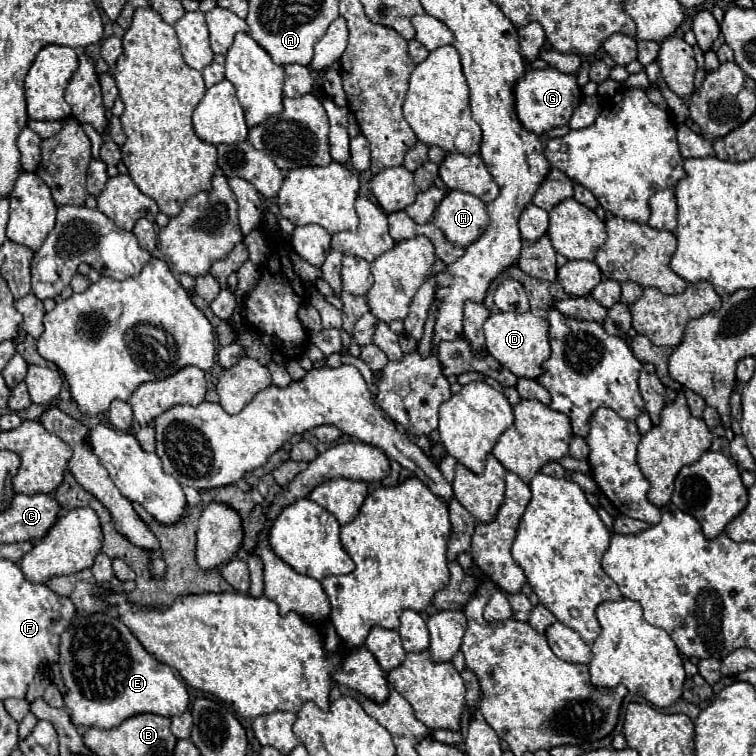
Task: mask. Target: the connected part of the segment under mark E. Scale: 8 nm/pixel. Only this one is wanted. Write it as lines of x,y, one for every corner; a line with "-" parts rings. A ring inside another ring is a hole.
93,613
89,617
77,617
71,623
71,627
61,635
59,655
61,655
59,657
61,675
69,689
69,693
65,695
65,707
71,713
73,725
113,729
113,727
119,727
125,719
141,713
175,717
187,711
189,693
187,693
185,681
179,679
171,667
155,661
135,639
135,635
113,615

